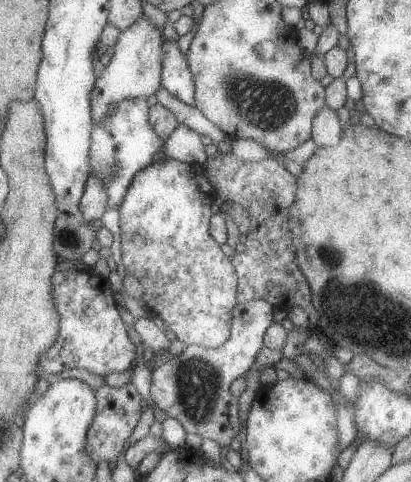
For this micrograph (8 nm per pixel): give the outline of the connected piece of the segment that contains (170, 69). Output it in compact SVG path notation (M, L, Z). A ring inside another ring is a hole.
M163 38L160 65L160 86L183 104L192 106L194 80L177 42Z

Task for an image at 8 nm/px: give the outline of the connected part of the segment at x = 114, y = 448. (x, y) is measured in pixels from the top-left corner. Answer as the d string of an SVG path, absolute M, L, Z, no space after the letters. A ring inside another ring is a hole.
M132 383L117 388L111 388L104 384L92 389L97 404L93 420L91 420L85 436L85 454L97 466L97 463L102 461L108 463L111 460L117 460L117 456L123 450L133 428L135 428L135 424L139 420L139 415L142 413L140 406L142 398Z

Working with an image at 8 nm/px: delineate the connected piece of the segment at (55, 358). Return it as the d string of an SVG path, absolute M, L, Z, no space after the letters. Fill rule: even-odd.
M77 268L57 270L51 275L51 298L59 314L59 326L55 342L38 358L45 373L57 375L67 368L82 368L105 376L132 368L133 360L137 360L135 344L127 336L107 278Z

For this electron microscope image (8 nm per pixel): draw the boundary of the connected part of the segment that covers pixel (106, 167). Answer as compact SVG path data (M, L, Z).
M133 97L120 100L105 114L101 124L93 123L89 134L89 172L103 184L107 194L106 208L117 208L133 176L145 166L159 162L163 156L163 142L147 122L148 102L144 98Z

